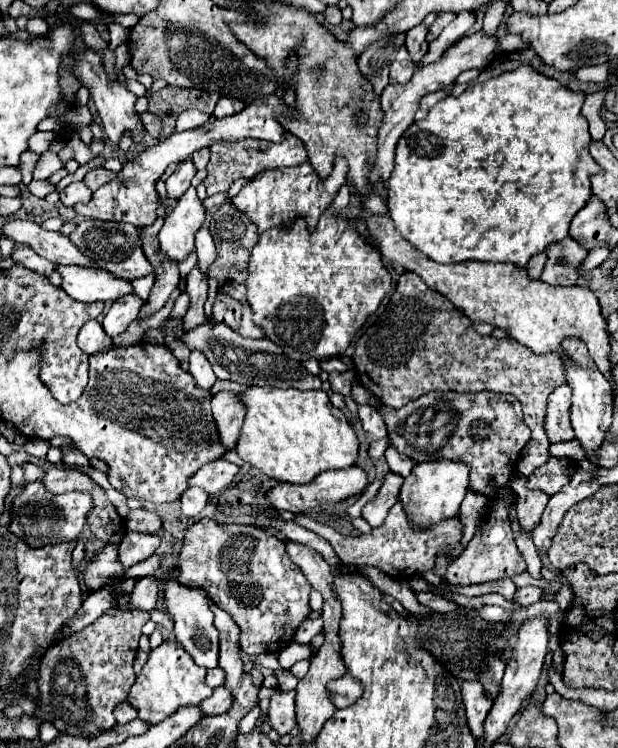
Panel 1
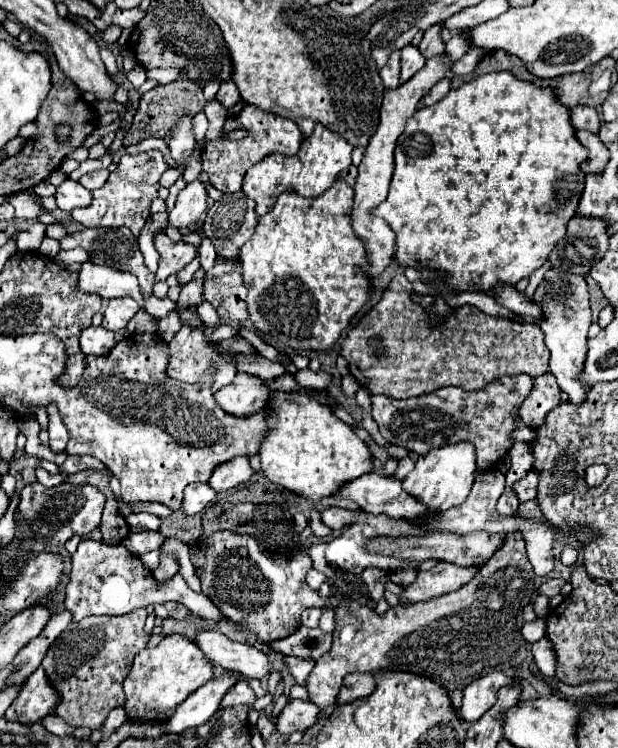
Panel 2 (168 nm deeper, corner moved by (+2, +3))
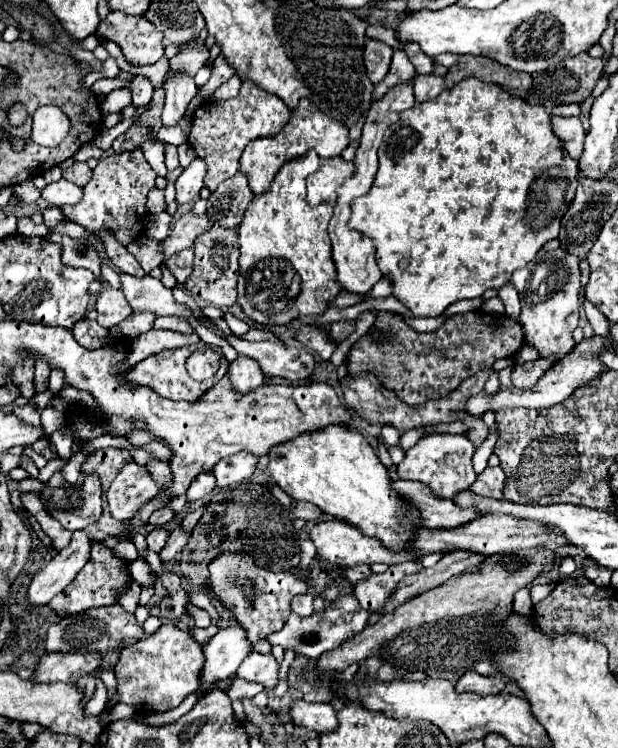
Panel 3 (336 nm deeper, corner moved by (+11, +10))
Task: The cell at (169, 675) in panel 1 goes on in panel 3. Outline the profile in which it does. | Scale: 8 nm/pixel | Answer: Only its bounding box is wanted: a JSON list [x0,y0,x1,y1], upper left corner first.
[114,620,202,712]

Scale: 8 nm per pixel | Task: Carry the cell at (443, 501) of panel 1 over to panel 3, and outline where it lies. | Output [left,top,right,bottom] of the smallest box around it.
[396,434,476,498]

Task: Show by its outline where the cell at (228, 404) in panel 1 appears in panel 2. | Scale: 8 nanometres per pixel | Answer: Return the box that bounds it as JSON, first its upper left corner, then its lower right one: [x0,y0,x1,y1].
[215,373,271,417]

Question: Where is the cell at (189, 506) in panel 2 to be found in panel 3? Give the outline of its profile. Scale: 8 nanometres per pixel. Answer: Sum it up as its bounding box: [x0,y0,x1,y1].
[186,472,216,502]

